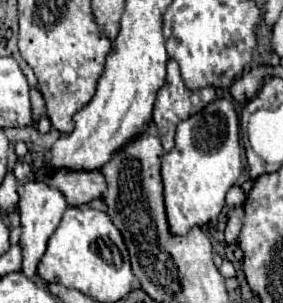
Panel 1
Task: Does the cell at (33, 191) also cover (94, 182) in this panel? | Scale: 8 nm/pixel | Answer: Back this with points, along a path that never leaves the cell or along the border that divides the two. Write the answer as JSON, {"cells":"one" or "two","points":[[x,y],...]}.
{"cells":"two","points":[[46,181],[49,186],[53,186],[53,188],[56,188],[65,196],[68,206]]}

